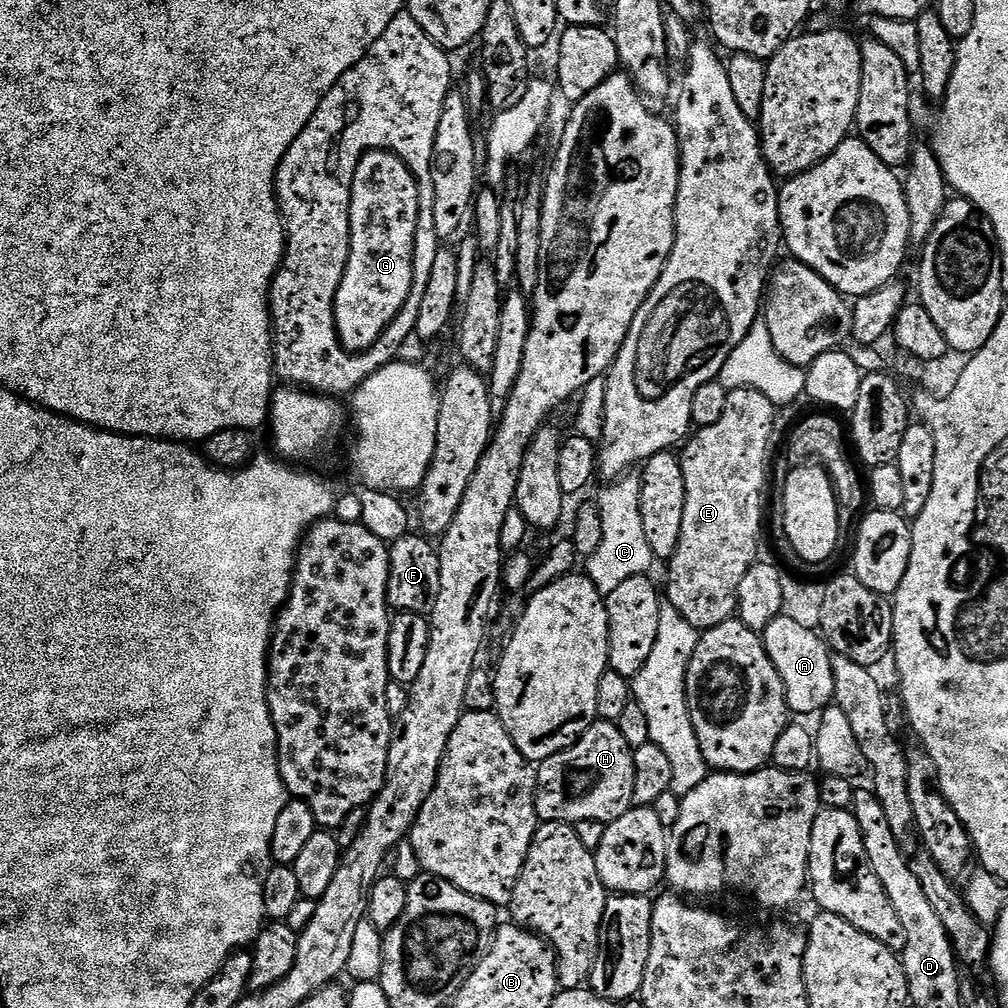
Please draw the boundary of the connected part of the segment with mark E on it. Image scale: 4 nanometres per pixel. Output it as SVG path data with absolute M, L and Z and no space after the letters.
M753 388L731 389L722 418L718 418L714 426L699 429L695 433L697 436L693 435L679 453L686 482L685 510L681 538L678 539L672 558L666 564L666 600L695 628L713 628L737 615L738 586L742 586L742 578L746 578L752 565L757 563L759 556L756 555L760 552L760 523L764 520L764 500L760 495L764 492L764 479L768 476L768 447L772 444L776 412L777 405L772 404L766 394L758 394L758 390Z

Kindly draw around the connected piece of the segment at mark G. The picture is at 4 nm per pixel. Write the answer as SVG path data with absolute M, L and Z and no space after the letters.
M373 150L361 156L356 173L352 179L352 197L350 198L350 246L348 247L348 261L346 270L340 279L340 285L336 291L336 300L332 303L332 313L336 319L337 337L340 339L342 348L347 352L364 353L368 348L374 346L379 340L396 315L399 314L412 290L412 247L416 237L416 227L420 217L420 188L416 185L416 175L404 164L403 159L394 152L381 152Z

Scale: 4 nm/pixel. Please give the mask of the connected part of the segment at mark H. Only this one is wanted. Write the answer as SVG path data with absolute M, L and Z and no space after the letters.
M597 719L590 725L586 734L582 734L567 748L550 758L539 761L536 773L536 815L544 822L563 822L576 825L583 820L602 822L605 826L613 820L622 818L633 808L634 798L634 749L622 736L622 730L616 722Z

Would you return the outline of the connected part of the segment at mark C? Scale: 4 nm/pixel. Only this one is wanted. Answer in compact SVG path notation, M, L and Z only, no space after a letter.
M625 474L619 480L603 485L597 497L599 512L602 514L602 541L598 550L585 559L585 575L594 582L600 596L614 592L627 578L647 575L655 557L645 537L641 516L641 482L637 475Z

